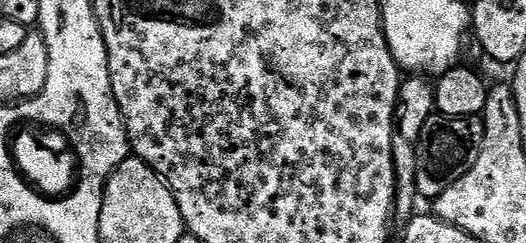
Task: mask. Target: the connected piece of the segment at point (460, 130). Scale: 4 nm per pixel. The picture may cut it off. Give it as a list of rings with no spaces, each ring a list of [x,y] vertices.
[[[435,113],[430,116],[428,121],[424,121],[424,129],[420,133],[420,141],[418,142],[418,194],[424,200],[433,201],[440,197],[440,193],[444,193],[444,189],[448,189],[452,185],[456,185],[456,181],[460,181],[460,177],[464,177],[468,173],[468,169],[472,169],[472,165],[476,165],[476,157],[480,157],[480,149],[482,148],[482,138],[484,137],[484,125],[481,118],[475,117],[448,117],[441,113]]]

